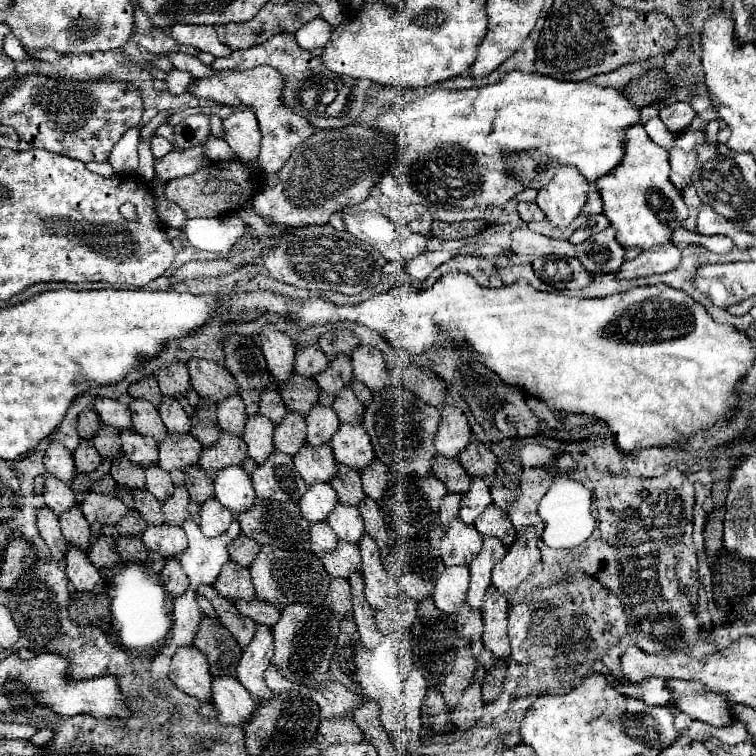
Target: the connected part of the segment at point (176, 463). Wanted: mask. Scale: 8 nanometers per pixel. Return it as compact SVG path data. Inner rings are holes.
M193 434L187 436L167 436L159 444L159 468L165 472L171 470L185 470L191 464L199 462L201 444L195 440Z

